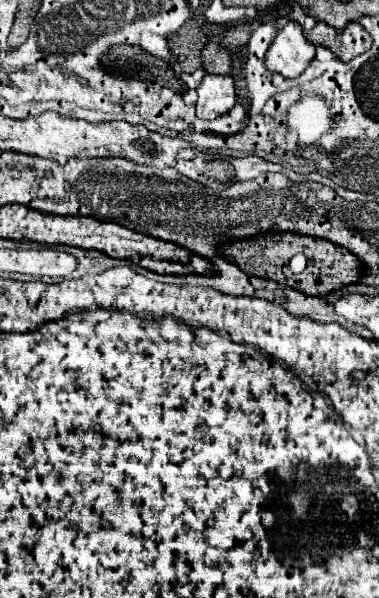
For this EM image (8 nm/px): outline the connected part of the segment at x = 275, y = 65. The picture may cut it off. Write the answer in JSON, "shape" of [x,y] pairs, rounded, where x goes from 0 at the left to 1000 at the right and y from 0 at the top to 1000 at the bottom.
{"shape":[[[763,37],[726,60],[720,74],[704,84],[699,110],[710,120],[747,124],[752,130],[784,130],[805,120],[815,104],[831,94],[831,77],[799,60],[789,37]]]}

